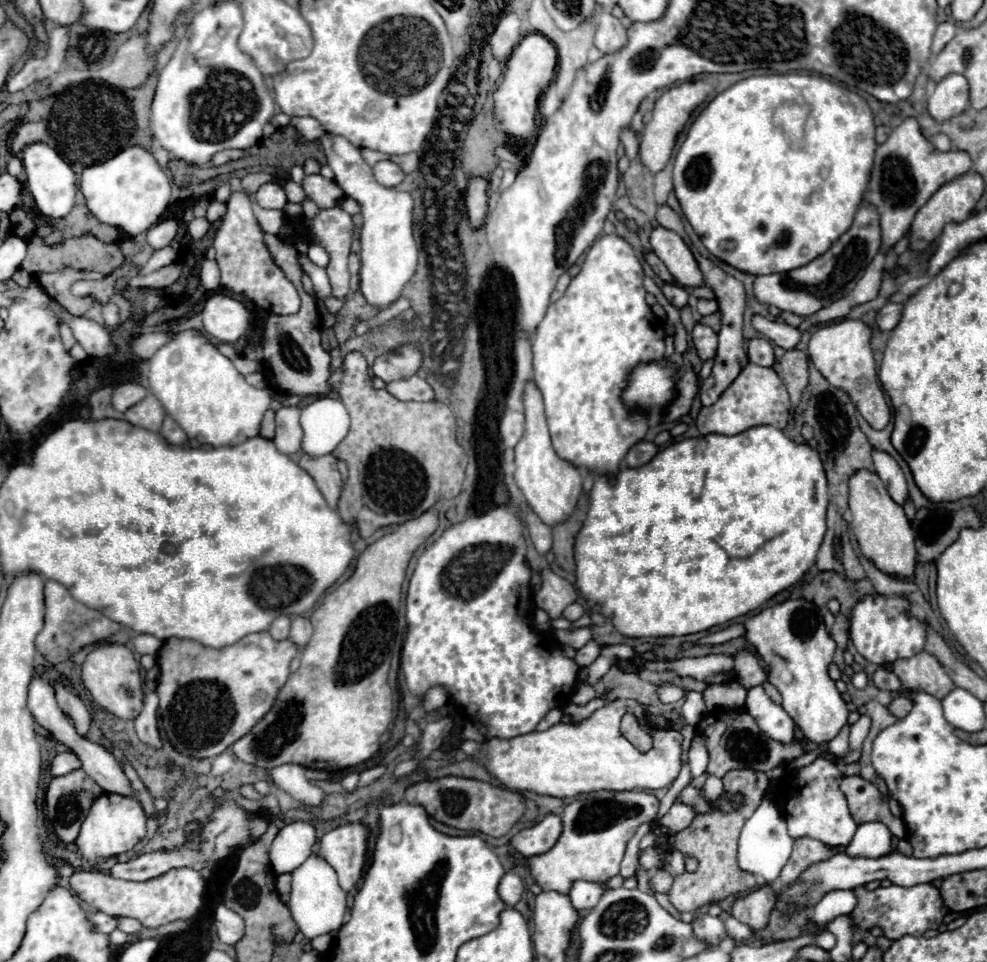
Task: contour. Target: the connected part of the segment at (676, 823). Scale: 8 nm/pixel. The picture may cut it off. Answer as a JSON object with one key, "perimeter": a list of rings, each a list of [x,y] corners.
{"perimeter":[[[674,804],[670,808],[670,812],[662,818],[662,824],[666,824],[672,832],[680,832],[694,820],[694,816],[696,814],[692,812],[692,808],[688,808],[684,804]]]}

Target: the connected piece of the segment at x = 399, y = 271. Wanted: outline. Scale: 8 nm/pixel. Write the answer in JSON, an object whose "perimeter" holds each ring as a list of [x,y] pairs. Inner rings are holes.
{"perimeter":[[[324,134],[320,138],[328,166],[334,170],[336,184],[346,196],[354,198],[362,206],[362,234],[360,234],[360,290],[374,306],[390,306],[398,300],[404,284],[414,276],[418,262],[418,248],[412,238],[412,196],[394,188],[384,188],[374,180],[372,168],[360,156],[360,150],[344,140],[344,136]]]}

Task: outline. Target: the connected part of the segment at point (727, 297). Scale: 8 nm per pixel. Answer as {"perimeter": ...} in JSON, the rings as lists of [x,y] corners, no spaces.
{"perimeter":[[[692,250],[692,252],[694,252],[694,258],[696,258],[702,274],[704,274],[706,286],[710,286],[716,292],[718,306],[720,306],[720,312],[722,312],[722,330],[718,334],[720,344],[718,344],[718,352],[716,352],[716,362],[714,362],[712,374],[700,384],[700,402],[702,402],[702,406],[710,406],[736,380],[736,376],[742,372],[744,364],[748,364],[748,356],[744,352],[744,338],[742,338],[742,312],[744,312],[744,306],[746,306],[746,294],[744,294],[742,282],[738,282],[734,276],[726,274],[712,260],[704,258],[698,250]]]}

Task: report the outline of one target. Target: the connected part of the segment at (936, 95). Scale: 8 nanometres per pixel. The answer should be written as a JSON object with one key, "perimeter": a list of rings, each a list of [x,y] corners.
{"perimeter":[[[960,74],[946,76],[936,84],[928,100],[928,112],[936,120],[946,120],[968,108],[968,80]]]}

